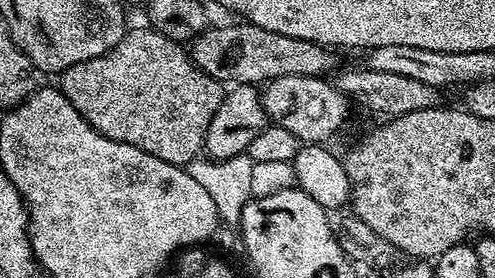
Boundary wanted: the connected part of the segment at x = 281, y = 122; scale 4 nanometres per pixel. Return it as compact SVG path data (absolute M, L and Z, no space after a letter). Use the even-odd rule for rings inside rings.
M276 77L261 88L260 94L267 120L275 127L288 130L302 145L329 144L329 139L345 125L352 110L350 100L326 77Z

